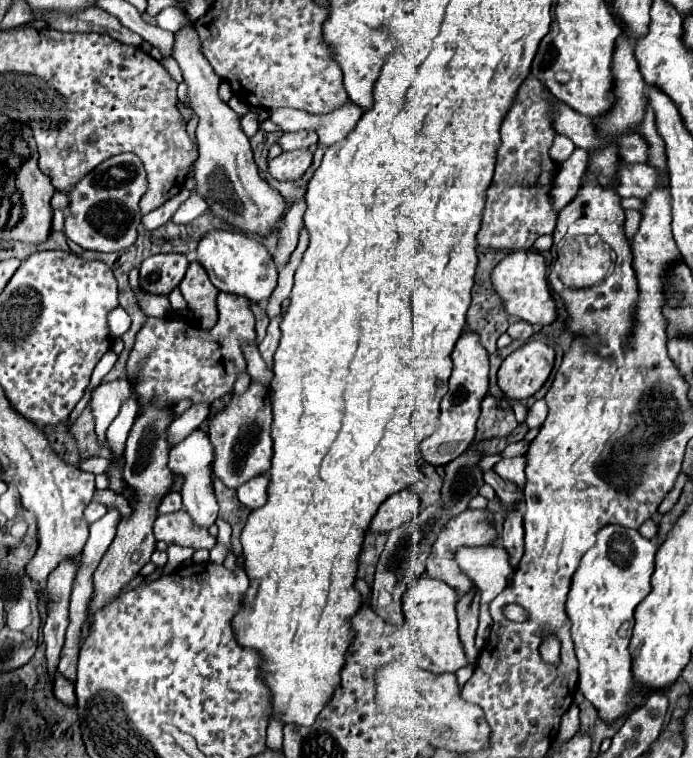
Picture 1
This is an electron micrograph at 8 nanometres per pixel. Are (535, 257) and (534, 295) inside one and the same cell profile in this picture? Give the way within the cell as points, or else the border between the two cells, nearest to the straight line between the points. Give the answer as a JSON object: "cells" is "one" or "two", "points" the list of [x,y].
{"cells":"one","points":[[534,276]]}

